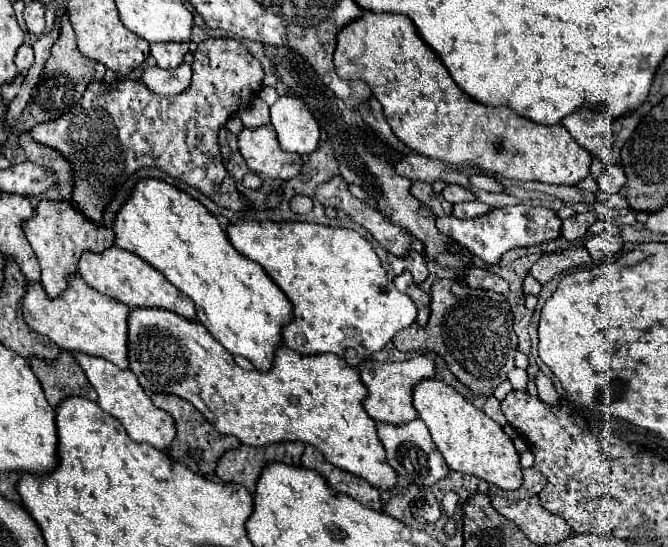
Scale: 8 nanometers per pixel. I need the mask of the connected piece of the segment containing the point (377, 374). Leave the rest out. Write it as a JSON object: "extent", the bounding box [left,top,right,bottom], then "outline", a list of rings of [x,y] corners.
{"extent":[360,356,434,424],"outline":[[[414,356],[406,362],[396,362],[396,364],[380,364],[380,362],[372,362],[372,360],[364,360],[360,364],[360,378],[368,388],[368,398],[364,400],[364,410],[376,422],[406,424],[406,422],[418,418],[418,412],[414,410],[414,404],[412,404],[414,386],[432,376],[434,376],[434,362],[428,356]]]}

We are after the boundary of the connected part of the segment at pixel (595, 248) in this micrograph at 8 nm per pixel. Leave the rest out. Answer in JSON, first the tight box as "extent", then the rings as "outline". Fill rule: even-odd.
{"extent":[586,230,624,260],"outline":[[[604,230],[586,240],[586,248],[594,260],[618,254],[622,250],[622,246],[624,246],[624,242],[616,230]]]}

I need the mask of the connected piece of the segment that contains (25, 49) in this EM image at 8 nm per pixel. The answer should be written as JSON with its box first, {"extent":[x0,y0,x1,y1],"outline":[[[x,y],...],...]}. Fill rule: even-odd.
{"extent":[16,44,34,70],"outline":[[[22,44],[18,48],[18,54],[16,54],[16,66],[18,70],[28,70],[34,62],[34,52],[32,52],[32,46],[30,44]]]}

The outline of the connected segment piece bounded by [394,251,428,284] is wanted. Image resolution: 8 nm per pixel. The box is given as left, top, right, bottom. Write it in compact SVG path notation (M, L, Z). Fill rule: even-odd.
M410 251L406 258L399 259L398 262L394 262L394 264L398 264L398 266L396 266L398 274L400 274L402 270L410 270L416 284L422 284L422 282L426 280L426 276L428 276L426 262L424 261L422 254L416 251Z

